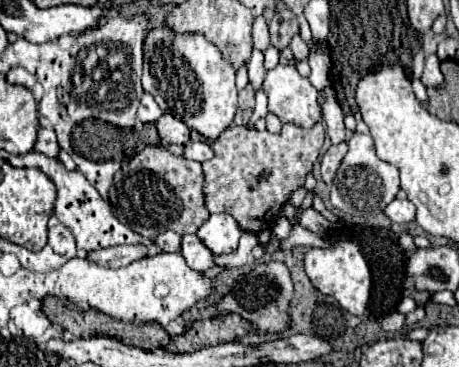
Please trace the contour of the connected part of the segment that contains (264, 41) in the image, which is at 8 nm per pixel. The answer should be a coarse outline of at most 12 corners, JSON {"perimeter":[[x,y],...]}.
{"perimeter":[[258,17],[252,25],[254,45],[266,51],[270,43],[268,25],[264,17]]}

